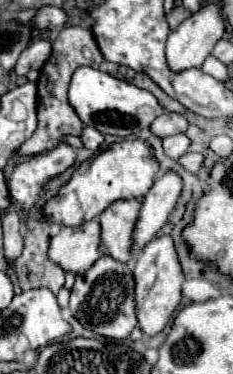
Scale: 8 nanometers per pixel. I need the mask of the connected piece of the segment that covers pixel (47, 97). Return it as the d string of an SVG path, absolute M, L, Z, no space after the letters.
M63 27L61 33L57 35L57 39L53 41L53 53L49 57L49 61L45 63L45 67L41 69L41 77L37 81L37 89L39 89L39 103L37 103L37 119L39 119L39 125L35 129L35 133L31 135L31 139L27 139L19 153L21 155L37 155L37 153L43 153L43 151L49 151L53 149L61 135L81 135L81 129L83 129L83 123L81 119L77 117L77 113L71 109L69 101L67 101L67 87L69 87L69 79L73 75L73 71L81 65L89 65L89 67L95 67L99 71L105 71L117 79L125 79L127 83L133 83L141 89L147 89L151 91L153 95L157 95L159 103L163 105L165 111L175 111L175 113L185 113L185 107L181 103L177 103L175 99L171 99L169 95L165 95L165 91L161 91L161 87L157 87L145 73L139 73L139 71L133 71L129 67L123 67L123 65L117 65L117 63L109 63L103 59L99 47L95 45L95 37L93 33L89 31L89 27Z

